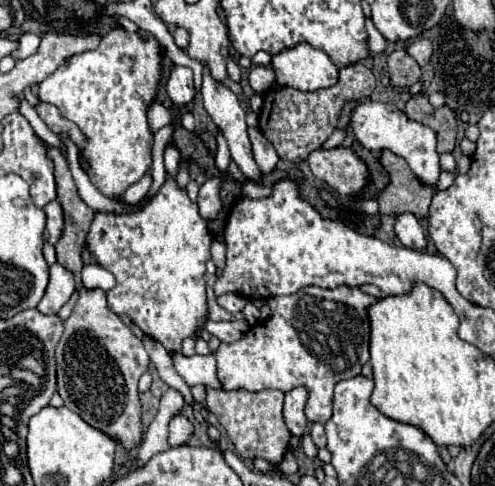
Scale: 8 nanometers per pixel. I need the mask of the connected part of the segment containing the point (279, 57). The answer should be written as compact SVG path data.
M297 44L271 56L277 84L303 92L329 88L337 82L337 66L323 50L309 44Z

